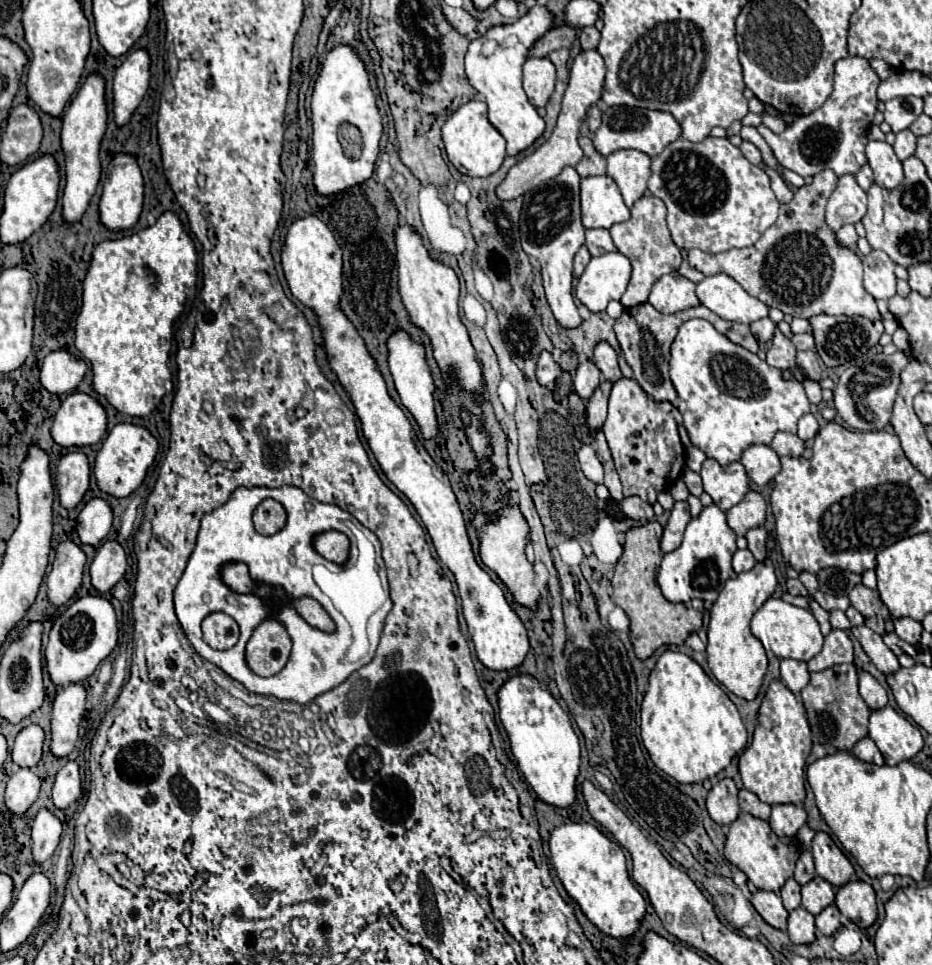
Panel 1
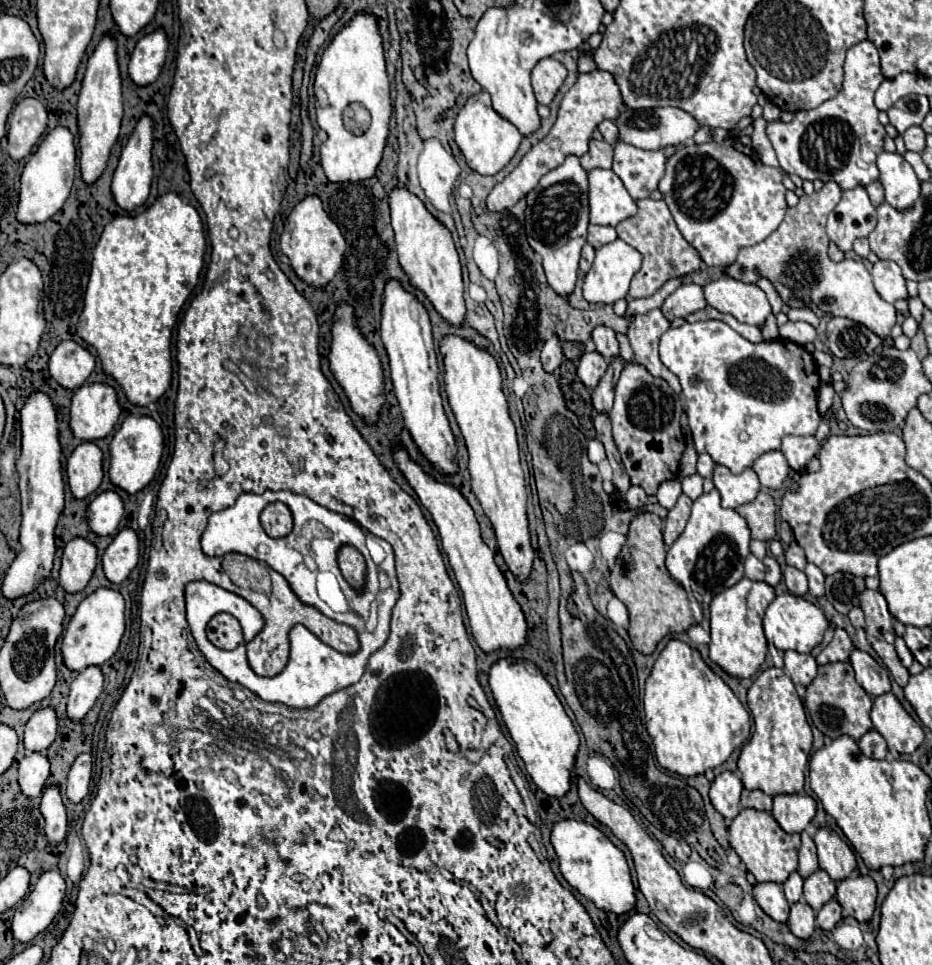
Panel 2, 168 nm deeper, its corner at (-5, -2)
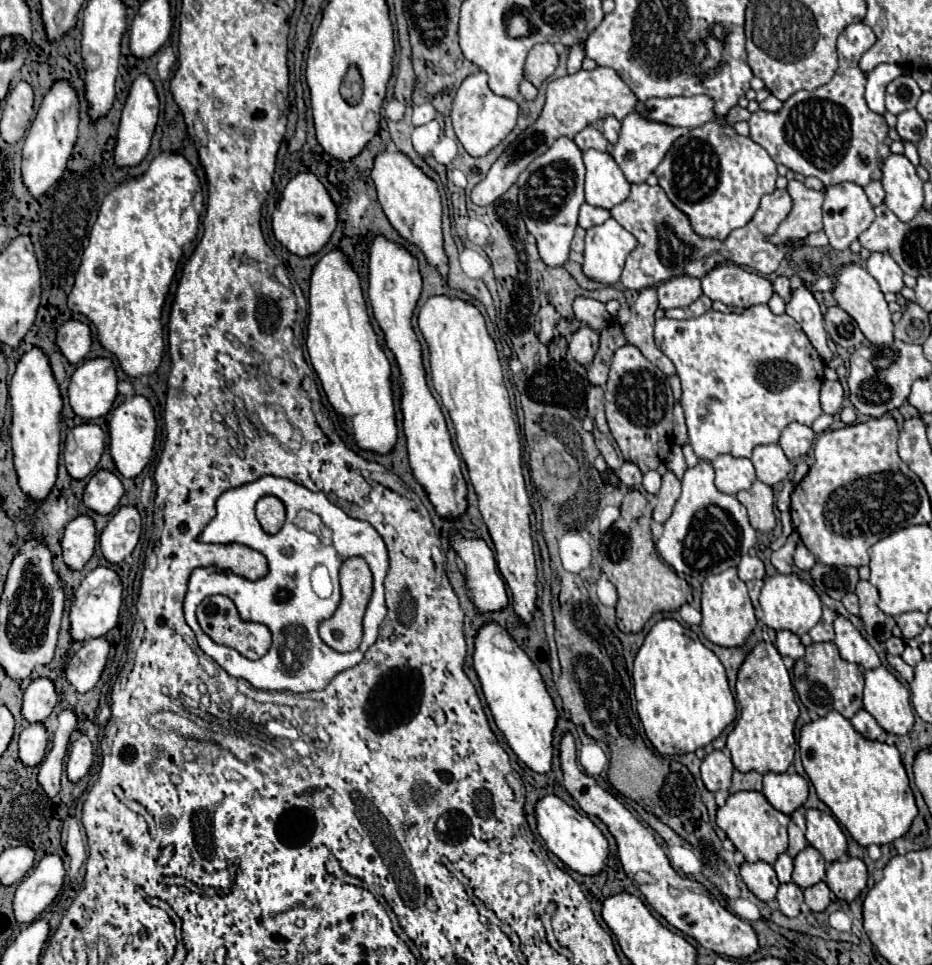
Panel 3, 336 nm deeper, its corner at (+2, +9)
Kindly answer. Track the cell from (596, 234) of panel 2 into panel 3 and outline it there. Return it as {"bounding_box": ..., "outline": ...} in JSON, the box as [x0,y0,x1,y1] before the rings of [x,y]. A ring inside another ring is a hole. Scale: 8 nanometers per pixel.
{"bounding_box":[578,203,610,229],"outline":[[[584,203],[580,207],[580,217],[578,217],[578,225],[584,229],[590,229],[594,225],[602,225],[610,219],[610,211],[600,209],[600,207],[592,207],[588,203]]]}

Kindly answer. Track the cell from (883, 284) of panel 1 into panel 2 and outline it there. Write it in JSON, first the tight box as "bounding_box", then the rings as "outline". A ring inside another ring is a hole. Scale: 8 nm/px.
{"bounding_box":[871,260,907,302],"outline":[[[879,260],[877,264],[873,264],[871,270],[873,276],[873,284],[875,290],[879,292],[879,296],[887,302],[895,302],[899,298],[907,298],[907,288],[905,288],[905,278],[901,274],[901,268],[891,262],[891,260]]]}

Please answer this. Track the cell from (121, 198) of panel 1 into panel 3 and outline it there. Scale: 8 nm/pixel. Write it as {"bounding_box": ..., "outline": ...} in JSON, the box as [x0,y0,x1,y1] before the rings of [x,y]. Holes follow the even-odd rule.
{"bounding_box":[114,75,158,167],"outline":[[[140,75],[130,89],[130,95],[126,99],[124,111],[122,111],[122,121],[118,127],[118,137],[116,137],[116,147],[114,147],[114,161],[116,167],[132,167],[140,165],[142,159],[146,157],[150,149],[150,139],[154,135],[158,123],[158,97],[152,81],[146,75]]]}

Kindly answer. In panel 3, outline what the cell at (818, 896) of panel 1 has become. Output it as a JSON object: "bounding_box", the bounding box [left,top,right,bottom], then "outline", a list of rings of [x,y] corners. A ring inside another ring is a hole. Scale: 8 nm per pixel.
{"bounding_box":[792,847,826,889],"outline":[[[806,847],[802,853],[798,853],[798,857],[794,859],[794,873],[792,873],[792,881],[800,887],[800,889],[808,889],[816,883],[820,883],[826,877],[826,861],[824,857],[814,849],[814,847]]]}

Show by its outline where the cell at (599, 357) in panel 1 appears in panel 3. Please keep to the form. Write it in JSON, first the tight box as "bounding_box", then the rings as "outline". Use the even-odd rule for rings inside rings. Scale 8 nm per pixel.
{"bounding_box":[574,297,610,331],"outline":[[[576,297],[574,301],[574,313],[576,319],[586,323],[588,327],[592,327],[594,331],[602,331],[608,327],[610,323],[610,313],[606,311],[604,303],[596,301],[596,299],[588,299],[588,297]]]}

